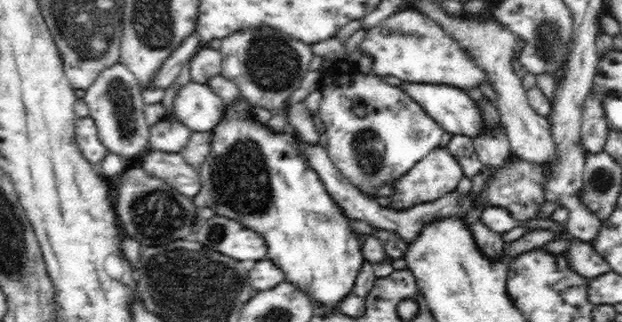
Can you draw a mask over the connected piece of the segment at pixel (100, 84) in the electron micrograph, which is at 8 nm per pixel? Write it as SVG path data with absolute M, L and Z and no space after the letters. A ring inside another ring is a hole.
M120 62L111 68L101 71L92 86L85 90L83 98L89 108L89 117L96 122L100 143L112 154L118 154L128 161L140 160L149 148L151 127L144 116L144 107L147 105L142 98L142 87L136 77Z

